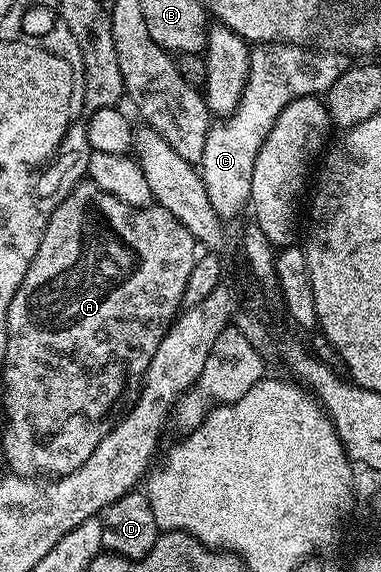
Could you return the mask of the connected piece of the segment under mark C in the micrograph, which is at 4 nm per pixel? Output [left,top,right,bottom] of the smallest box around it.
[199,41,347,221]

